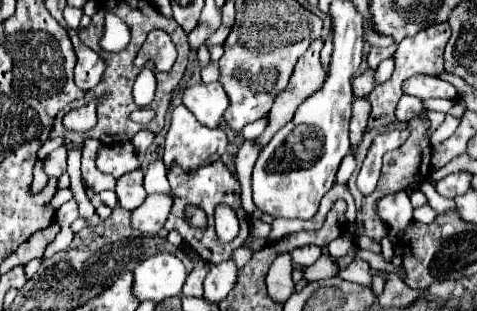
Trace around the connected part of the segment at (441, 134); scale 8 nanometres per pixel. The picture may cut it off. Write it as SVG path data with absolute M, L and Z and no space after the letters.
M446 116L446 120L442 122L442 126L432 134L432 140L430 140L431 146L435 147L436 144L444 142L448 136L452 136L454 130L458 128L458 124L460 124L458 118L454 118L454 116Z

